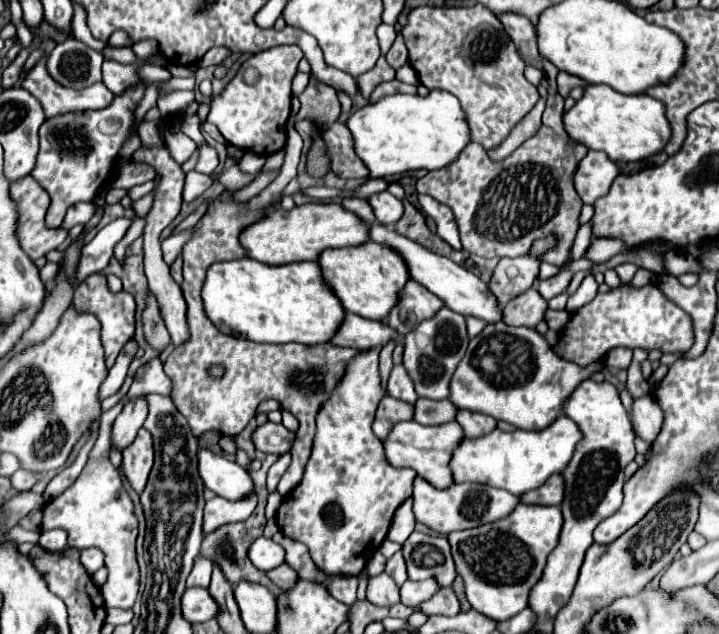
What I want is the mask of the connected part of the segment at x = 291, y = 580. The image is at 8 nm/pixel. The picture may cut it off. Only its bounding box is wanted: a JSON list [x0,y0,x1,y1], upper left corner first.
[265,564,297,588]

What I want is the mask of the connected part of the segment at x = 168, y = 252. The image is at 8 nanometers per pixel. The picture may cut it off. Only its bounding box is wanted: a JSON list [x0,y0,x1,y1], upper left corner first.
[161,230,193,266]

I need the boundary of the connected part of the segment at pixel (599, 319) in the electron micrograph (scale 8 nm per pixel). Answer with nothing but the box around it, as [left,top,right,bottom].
[553,284,693,366]

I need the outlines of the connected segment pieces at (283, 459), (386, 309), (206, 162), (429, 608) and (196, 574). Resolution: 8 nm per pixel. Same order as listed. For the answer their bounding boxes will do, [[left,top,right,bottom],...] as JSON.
[[267,454,291,492],[317,242,409,320],[195,144,219,174],[415,588,459,616],[187,558,211,588]]

